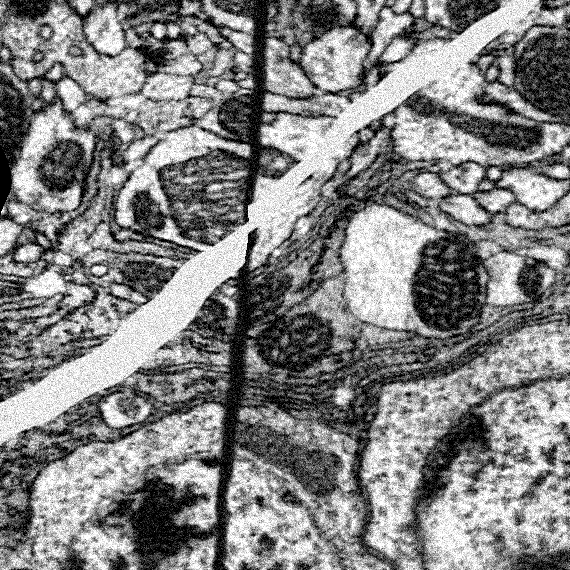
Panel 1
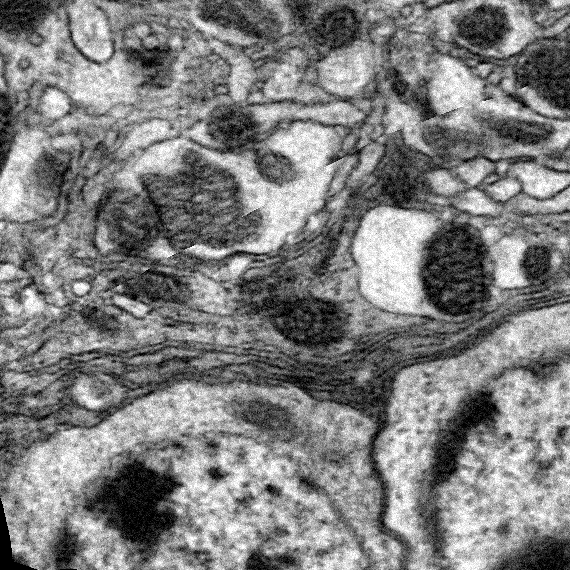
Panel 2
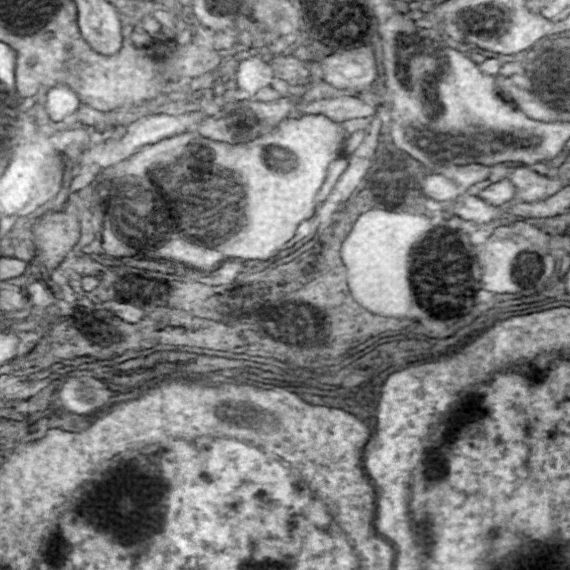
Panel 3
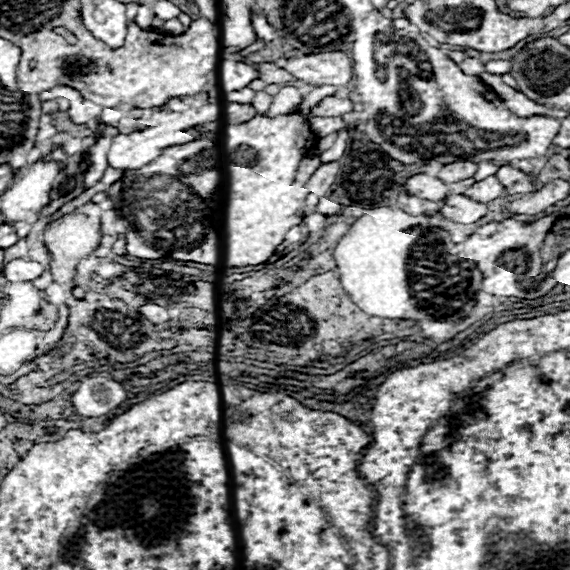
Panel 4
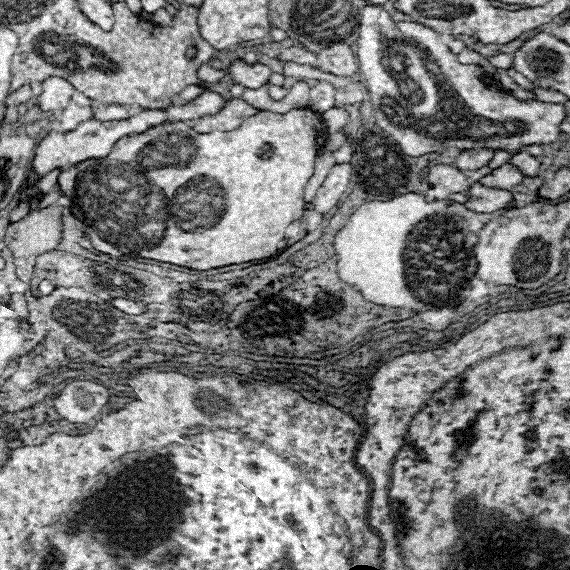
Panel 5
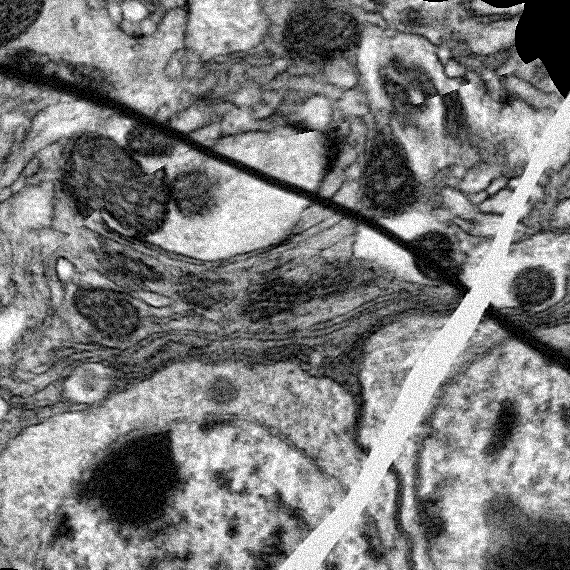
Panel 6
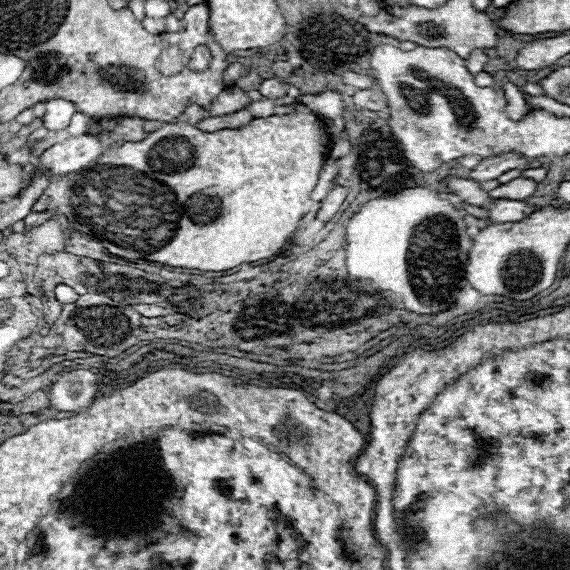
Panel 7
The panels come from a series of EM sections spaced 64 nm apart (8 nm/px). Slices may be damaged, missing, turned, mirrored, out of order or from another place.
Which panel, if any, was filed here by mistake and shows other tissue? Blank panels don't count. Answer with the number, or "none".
none

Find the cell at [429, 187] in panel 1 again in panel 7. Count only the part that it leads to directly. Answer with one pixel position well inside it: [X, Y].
[475, 196]

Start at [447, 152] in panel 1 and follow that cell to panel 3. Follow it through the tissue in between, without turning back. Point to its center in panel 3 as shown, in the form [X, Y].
[442, 109]

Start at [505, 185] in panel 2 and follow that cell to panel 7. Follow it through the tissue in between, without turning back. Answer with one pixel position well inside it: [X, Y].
[524, 188]

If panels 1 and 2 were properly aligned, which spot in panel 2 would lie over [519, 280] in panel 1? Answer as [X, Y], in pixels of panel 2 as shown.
[525, 263]

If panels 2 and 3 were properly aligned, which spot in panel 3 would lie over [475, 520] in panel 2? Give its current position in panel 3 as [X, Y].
[466, 525]

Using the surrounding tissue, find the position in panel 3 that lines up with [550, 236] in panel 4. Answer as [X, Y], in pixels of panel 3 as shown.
[564, 238]

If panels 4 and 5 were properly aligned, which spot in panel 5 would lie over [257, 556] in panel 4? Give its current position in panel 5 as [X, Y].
[285, 558]

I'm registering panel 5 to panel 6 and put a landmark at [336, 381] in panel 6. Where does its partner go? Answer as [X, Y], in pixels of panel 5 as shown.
[339, 410]

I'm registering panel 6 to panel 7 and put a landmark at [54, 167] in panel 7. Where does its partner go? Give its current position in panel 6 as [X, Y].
[46, 130]

